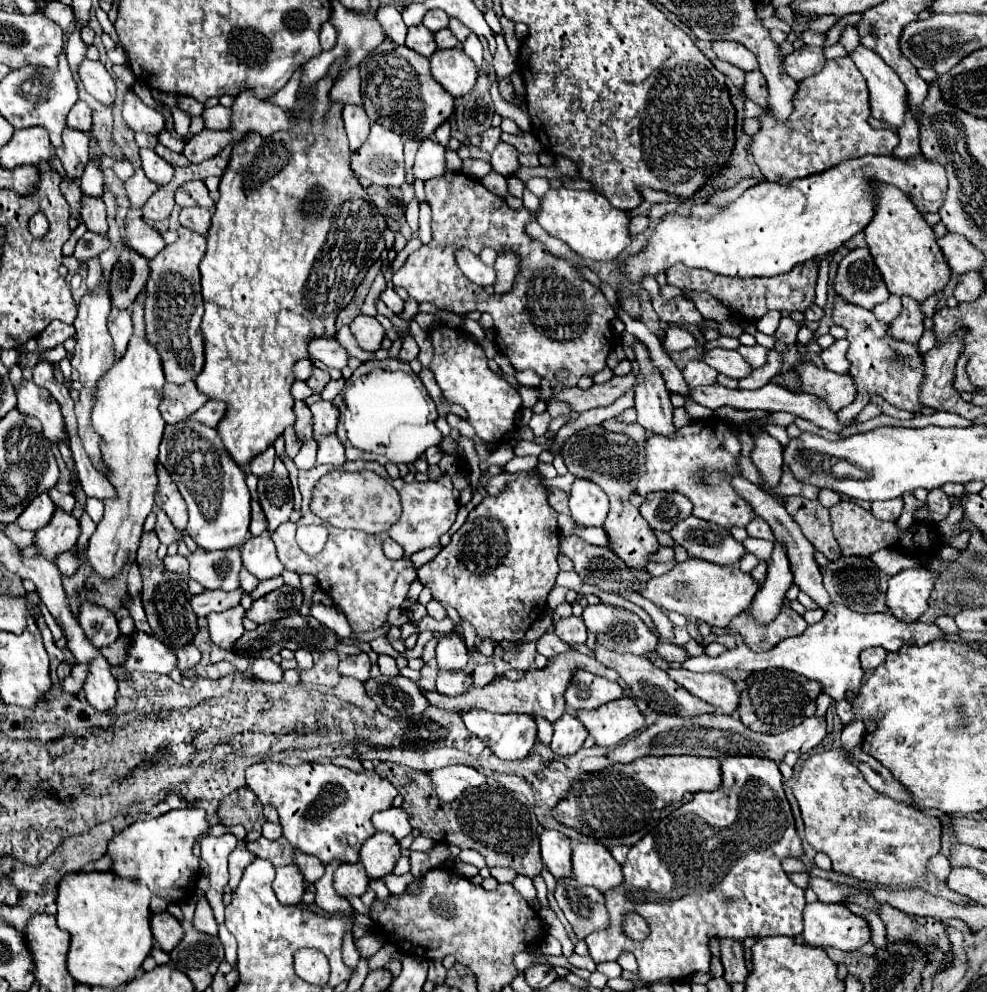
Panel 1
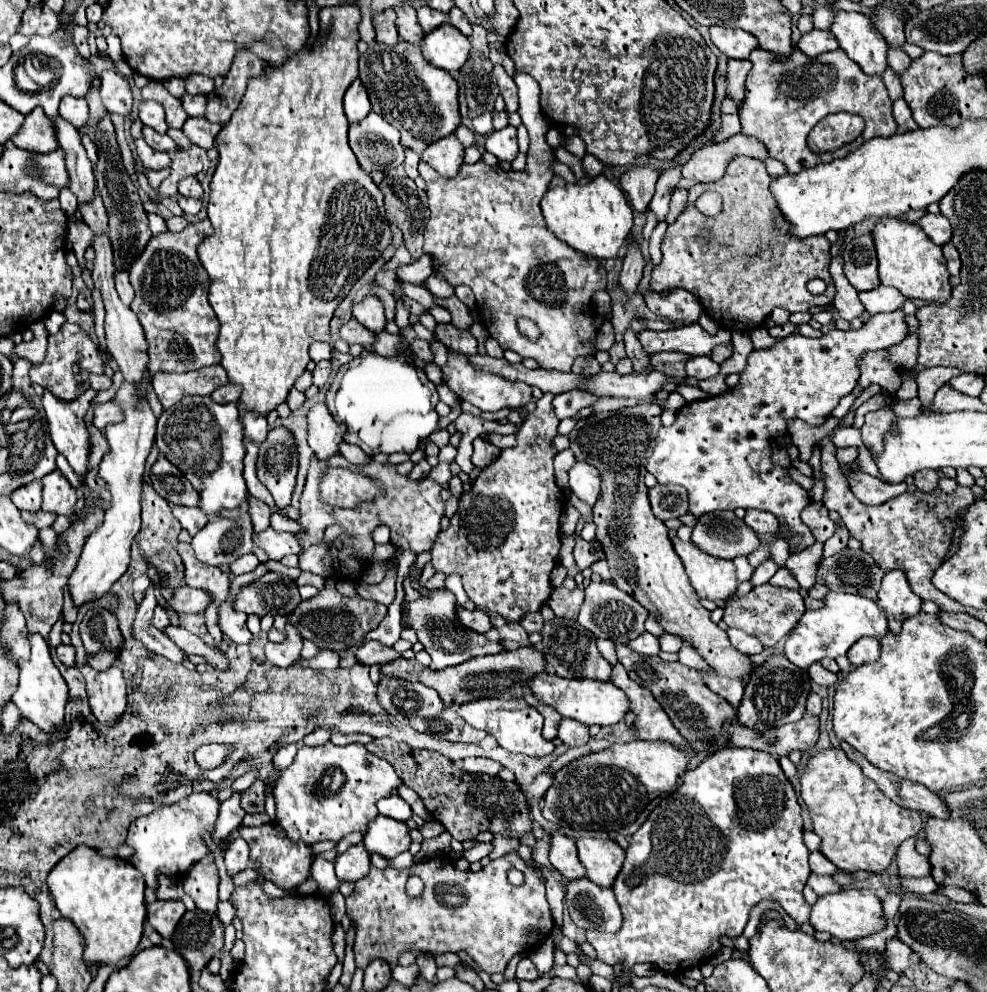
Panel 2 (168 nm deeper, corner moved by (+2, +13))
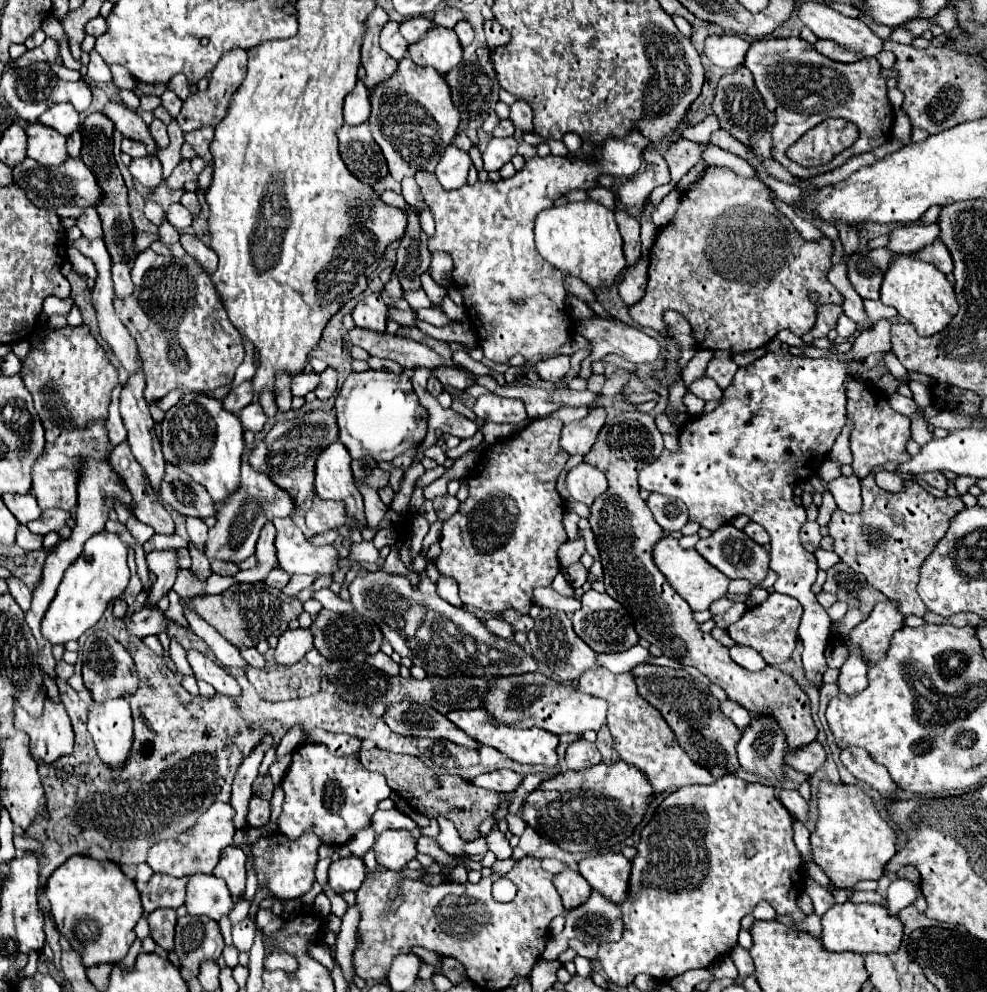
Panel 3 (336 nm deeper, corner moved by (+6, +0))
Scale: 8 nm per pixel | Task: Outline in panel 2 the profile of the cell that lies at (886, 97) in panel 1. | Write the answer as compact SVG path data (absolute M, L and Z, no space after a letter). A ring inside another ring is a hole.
M838 12L830 28L840 48L868 74L882 76L888 68L888 44L860 12Z

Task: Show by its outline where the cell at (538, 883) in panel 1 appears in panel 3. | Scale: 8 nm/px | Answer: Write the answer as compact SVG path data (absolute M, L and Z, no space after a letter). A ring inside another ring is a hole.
M507 814L505 820L508 823L508 830L512 832L512 834L520 835L524 832L526 824L519 816Z

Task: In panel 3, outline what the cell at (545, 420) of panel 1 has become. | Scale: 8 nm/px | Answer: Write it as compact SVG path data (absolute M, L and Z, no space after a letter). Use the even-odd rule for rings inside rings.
M542 417L528 427L514 433L510 439L496 441L486 447L482 463L468 477L468 499L460 503L458 511L444 521L440 547L442 555L434 561L440 575L454 577L460 585L460 599L466 607L478 607L486 613L500 613L516 609L528 613L532 607L532 589L550 585L556 577L560 563L556 557L558 547L568 541L564 531L564 501L556 491L556 477L568 461L568 453L560 447L562 421Z

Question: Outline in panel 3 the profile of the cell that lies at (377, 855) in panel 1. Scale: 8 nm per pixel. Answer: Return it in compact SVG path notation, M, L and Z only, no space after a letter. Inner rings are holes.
M406 829L384 831L382 835L378 835L374 843L374 851L376 851L378 863L392 871L404 869L408 861L412 861L418 855L416 839Z

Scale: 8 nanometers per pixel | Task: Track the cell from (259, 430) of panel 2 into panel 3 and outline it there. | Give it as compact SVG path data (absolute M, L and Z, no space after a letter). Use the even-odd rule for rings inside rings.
M254 401L254 403L246 405L246 407L240 411L240 421L242 421L242 427L244 427L244 429L250 429L250 431L254 431L254 433L260 433L262 427L264 427L264 423L266 423L266 415L264 415L260 403Z

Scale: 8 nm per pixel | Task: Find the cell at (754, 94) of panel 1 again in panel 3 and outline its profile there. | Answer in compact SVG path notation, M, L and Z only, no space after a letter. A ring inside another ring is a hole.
M802 37L786 39L762 39L754 41L746 53L744 65L752 71L758 91L770 111L776 113L774 137L774 159L782 163L792 175L808 179L814 171L792 163L786 157L789 149L808 129L829 118L844 118L860 129L860 153L872 151L886 143L892 133L894 109L888 101L886 77L880 75L880 63L876 57L860 59L856 63L838 63L818 55L814 45Z

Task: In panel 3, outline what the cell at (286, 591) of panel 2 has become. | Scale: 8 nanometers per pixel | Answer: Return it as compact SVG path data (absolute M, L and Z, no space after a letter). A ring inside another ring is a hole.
M238 583L220 595L196 597L186 605L238 649L256 647L258 641L268 639L280 627L280 621L292 621L302 613L302 601L298 597L288 597L266 583Z

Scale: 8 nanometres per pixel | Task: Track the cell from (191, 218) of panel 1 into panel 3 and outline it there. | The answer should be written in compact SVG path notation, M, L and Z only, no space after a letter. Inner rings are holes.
M172 203L166 209L166 219L168 219L170 225L174 225L180 231L190 227L190 223L192 223L192 215L190 215L190 211L182 203Z

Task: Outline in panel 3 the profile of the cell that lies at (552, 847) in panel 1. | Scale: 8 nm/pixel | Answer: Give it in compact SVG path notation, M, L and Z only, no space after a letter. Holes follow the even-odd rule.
M566 867L566 871L562 871L554 877L554 887L556 887L558 895L562 897L566 911L582 905L590 897L590 891L592 891L588 881L570 867Z

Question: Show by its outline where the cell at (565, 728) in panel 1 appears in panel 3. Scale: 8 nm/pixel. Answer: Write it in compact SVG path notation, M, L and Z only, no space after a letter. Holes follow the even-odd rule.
M578 739L566 749L566 767L572 771L584 771L600 761L602 761L600 751L596 749L594 743L586 739Z

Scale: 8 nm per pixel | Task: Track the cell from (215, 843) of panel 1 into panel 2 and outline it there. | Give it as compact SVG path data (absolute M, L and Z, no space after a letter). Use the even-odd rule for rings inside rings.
M232 794L226 802L222 802L220 806L220 814L212 832L212 838L216 844L224 844L228 842L228 838L232 836L232 832L242 824L244 818L244 810L240 808L240 794Z

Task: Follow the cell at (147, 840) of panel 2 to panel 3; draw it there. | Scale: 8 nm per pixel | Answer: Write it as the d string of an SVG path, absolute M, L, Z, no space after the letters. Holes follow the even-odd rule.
M214 803L208 807L208 811L198 819L198 823L188 831L186 843L178 839L168 839L162 843L156 843L148 851L148 865L154 873L166 873L172 877L184 877L194 873L210 873L218 863L218 853L222 853L224 847L228 847L234 839L234 809L230 803Z

